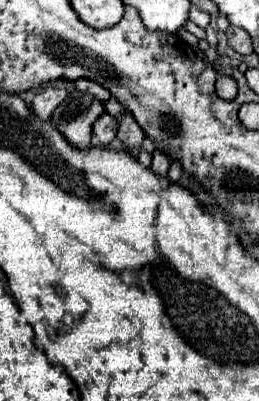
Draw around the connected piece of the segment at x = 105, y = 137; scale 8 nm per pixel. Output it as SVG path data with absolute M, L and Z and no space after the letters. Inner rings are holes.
M104 112L104 116L100 120L96 120L96 124L92 126L92 132L94 132L94 140L100 144L100 146L108 146L114 136L116 136L116 118L112 118L108 112Z

